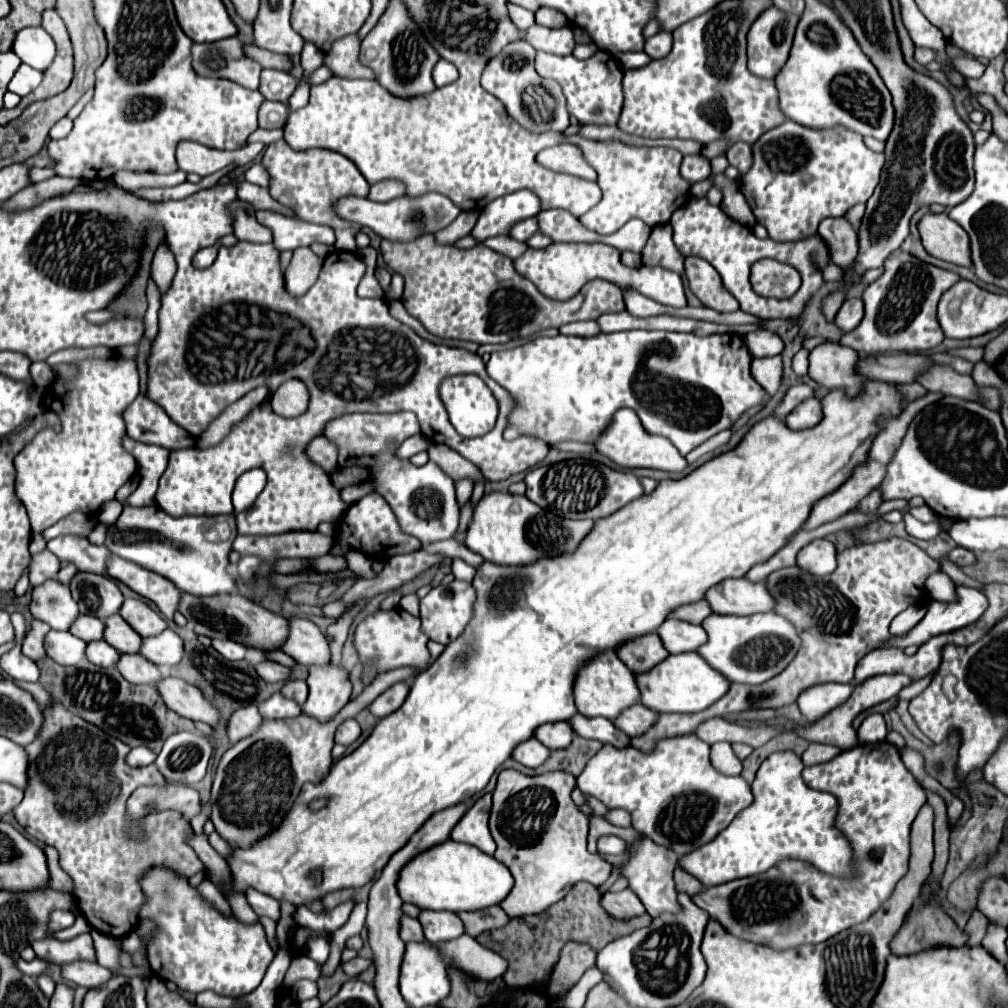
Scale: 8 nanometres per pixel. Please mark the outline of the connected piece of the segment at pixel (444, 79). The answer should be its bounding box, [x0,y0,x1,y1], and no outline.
[433,60,457,86]

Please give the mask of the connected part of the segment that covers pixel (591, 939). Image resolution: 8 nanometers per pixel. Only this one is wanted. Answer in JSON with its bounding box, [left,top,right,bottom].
[477,882,651,988]

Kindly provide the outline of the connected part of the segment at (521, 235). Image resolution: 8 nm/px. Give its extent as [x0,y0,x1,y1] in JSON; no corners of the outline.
[511,218,539,240]

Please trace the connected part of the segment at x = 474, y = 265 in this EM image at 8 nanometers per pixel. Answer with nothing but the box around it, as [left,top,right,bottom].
[381,234,623,344]

